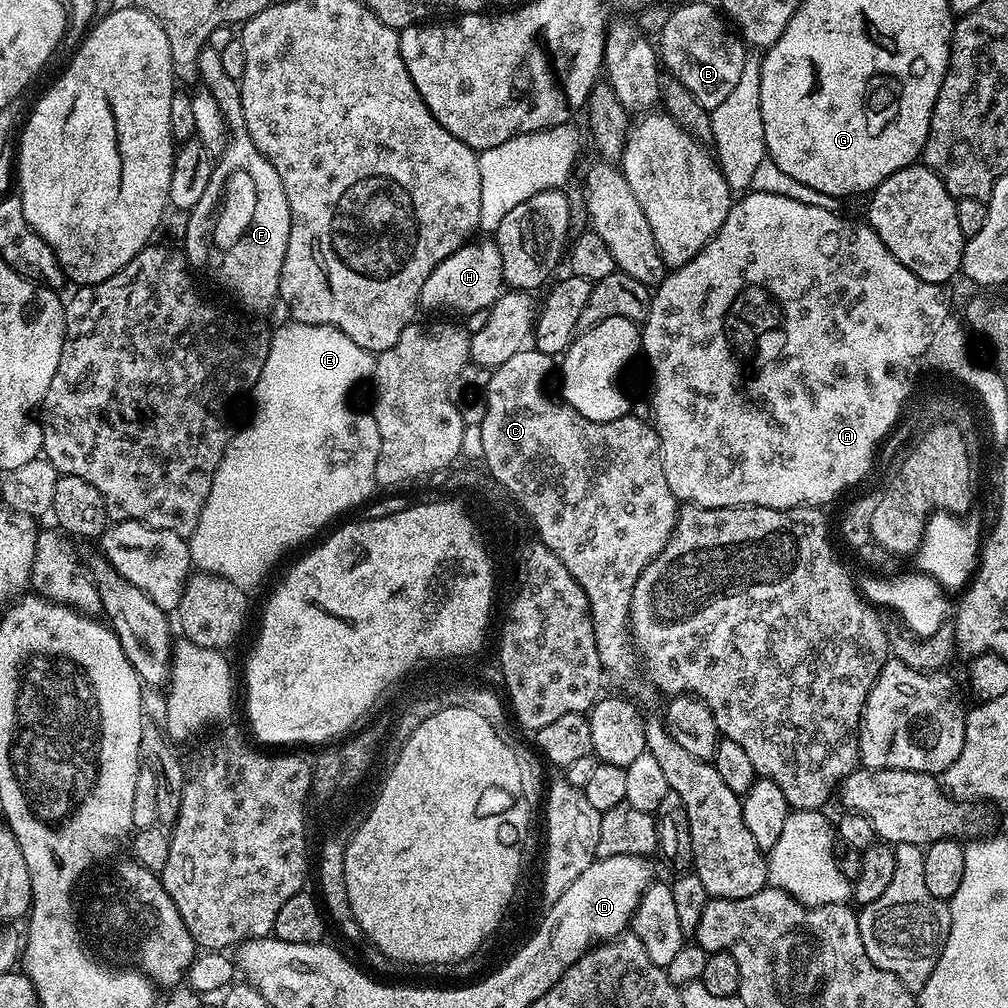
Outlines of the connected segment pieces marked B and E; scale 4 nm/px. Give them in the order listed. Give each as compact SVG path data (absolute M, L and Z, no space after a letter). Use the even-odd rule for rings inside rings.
M708 4L673 7L668 21L658 35L658 55L663 67L680 79L683 86L694 94L694 98L709 110L716 108L718 102L723 102L730 90L734 90L742 75L746 55L744 41L735 31L730 30L725 17L713 8Z
M287 322L275 333L270 336L268 345L268 357L262 366L262 374L258 378L255 388L250 393L252 404L252 421L244 429L237 431L233 435L232 441L228 444L228 449L224 451L222 462L214 474L214 482L210 486L210 494L206 498L206 506L202 506L198 526L192 536L187 537L188 549L192 555L193 565L199 571L212 572L216 576L226 578L234 582L234 586L245 590L253 590L264 580L264 575L287 554L291 548L299 546L303 540L308 540L315 534L319 528L327 529L335 516L340 516L343 512L348 512L351 508L363 505L365 502L373 499L377 491L376 483L376 463L380 453L380 435L376 419L372 417L371 411L355 412L348 405L348 391L355 386L356 380L367 381L372 374L372 365L374 363L373 353L368 352L358 342L354 342L346 334L342 334L337 328L331 328L325 324L297 324Z

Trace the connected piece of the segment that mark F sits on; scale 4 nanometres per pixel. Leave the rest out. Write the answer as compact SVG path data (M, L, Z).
M206 46L197 61L199 79L214 94L214 100L227 122L229 137L228 145L212 165L210 183L198 206L187 213L188 225L184 228L182 251L197 273L205 272L210 279L217 280L226 291L233 292L238 299L243 300L250 311L264 312L272 303L277 303L280 295L282 262L286 258L286 242L290 242L290 202L286 202L286 190L282 190L282 178L278 178L278 170L274 170L272 163L258 150L246 128L239 81L231 78L223 69L220 52Z

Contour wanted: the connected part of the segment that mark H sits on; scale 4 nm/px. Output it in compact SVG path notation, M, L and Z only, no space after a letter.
M476 238L467 244L463 244L458 250L454 250L454 254L450 254L450 258L446 258L442 262L438 262L438 266L434 266L430 278L426 278L426 282L422 282L419 307L423 311L425 308L426 311L432 312L428 314L436 314L439 313L436 312L439 308L449 308L452 312L467 314L483 308L491 309L505 287L505 283L502 274L502 254L498 250L496 241L492 238L484 239L488 240Z

